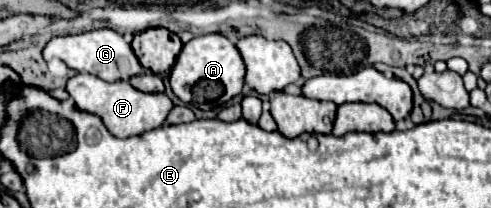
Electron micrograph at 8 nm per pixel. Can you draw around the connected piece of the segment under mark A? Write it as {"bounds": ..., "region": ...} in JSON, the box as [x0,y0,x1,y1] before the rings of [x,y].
{"bounds":[169,34,245,112],"region":[[[205,34],[205,36],[197,36],[191,42],[187,42],[181,50],[181,54],[177,56],[177,62],[169,74],[169,82],[171,82],[171,90],[175,92],[175,96],[185,102],[191,108],[199,108],[201,112],[211,112],[211,110],[221,110],[231,98],[235,98],[237,94],[241,94],[243,84],[245,84],[245,62],[237,50],[237,46],[225,38],[223,34]]]}

